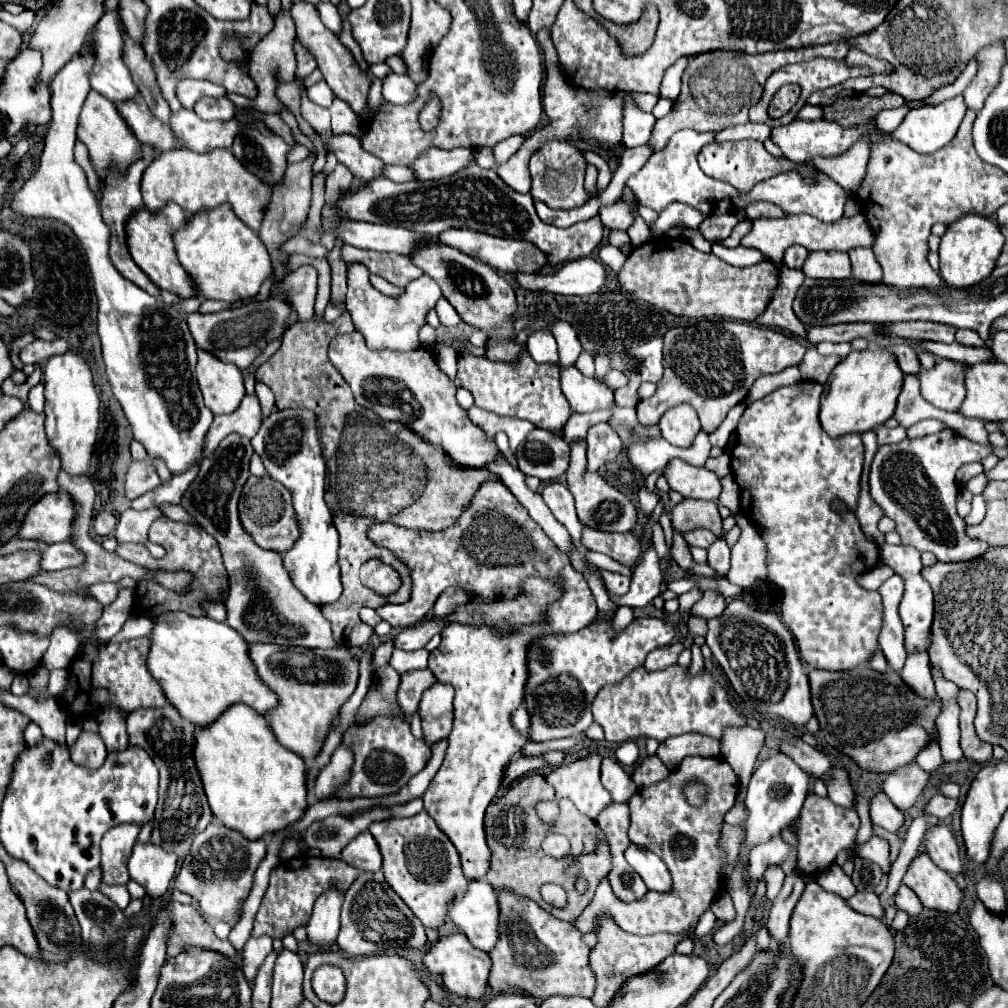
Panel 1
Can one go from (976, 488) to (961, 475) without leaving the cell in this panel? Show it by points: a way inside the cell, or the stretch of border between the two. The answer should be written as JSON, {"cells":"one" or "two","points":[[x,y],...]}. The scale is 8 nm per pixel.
{"cells":"two","points":[[965,487],[965,485],[968,483],[968,480],[971,480],[972,478],[974,478],[974,476],[978,476],[978,474],[981,474],[983,471]]}

